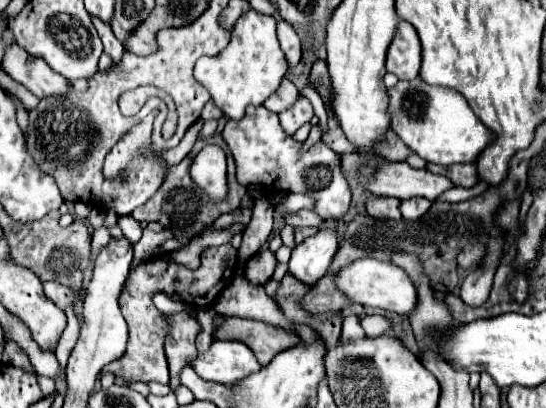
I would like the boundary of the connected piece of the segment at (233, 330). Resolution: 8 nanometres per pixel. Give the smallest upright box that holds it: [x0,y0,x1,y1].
[215,317,301,367]

